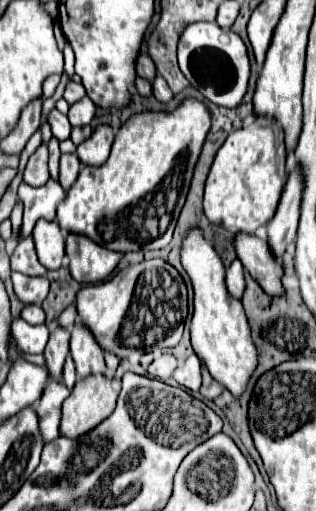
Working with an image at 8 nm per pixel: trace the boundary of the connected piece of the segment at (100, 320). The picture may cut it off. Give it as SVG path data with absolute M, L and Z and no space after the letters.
M143 263L141 265L129 265L123 271L117 271L105 283L87 285L87 287L79 289L77 299L75 299L75 303L77 303L77 323L81 323L83 327L87 327L93 333L93 337L103 347L103 351L109 351L109 353L117 355L119 359L139 357L139 349L135 349L135 347L123 347L119 343L117 335L119 335L119 329L121 329L121 323L123 323L123 317L125 317L125 313L129 309L129 303L131 303L131 297L133 297L133 289L135 289L137 277L139 277L139 273L143 269L145 269Z

